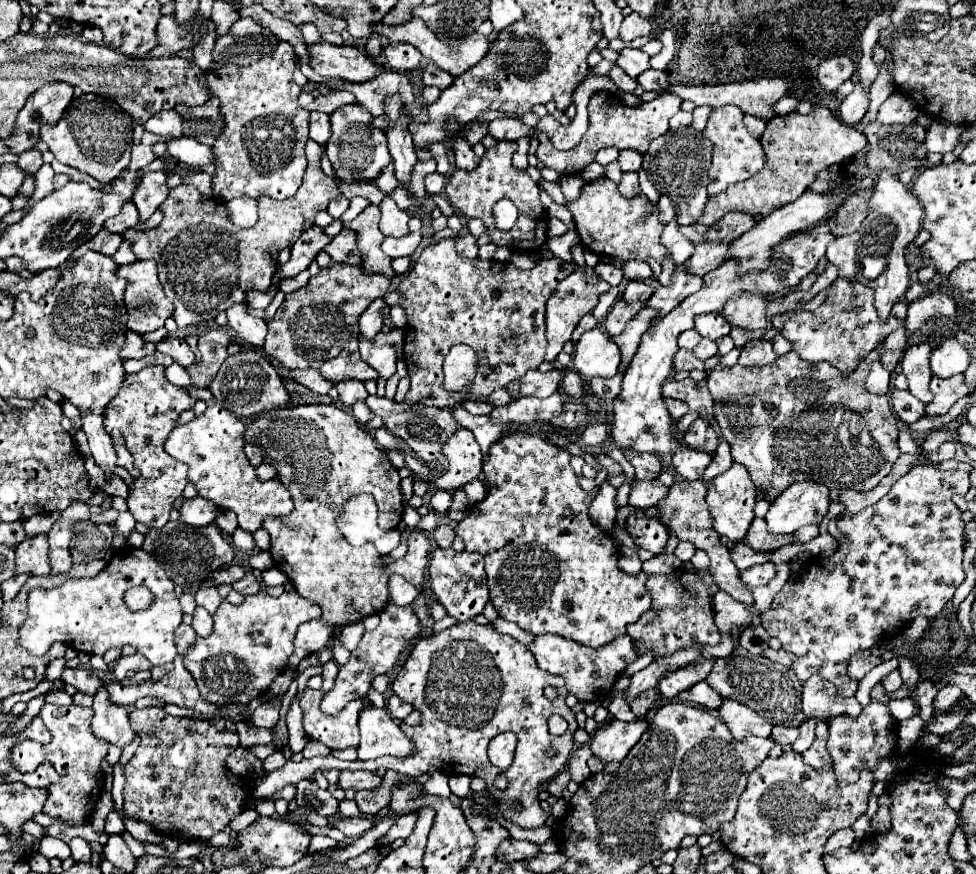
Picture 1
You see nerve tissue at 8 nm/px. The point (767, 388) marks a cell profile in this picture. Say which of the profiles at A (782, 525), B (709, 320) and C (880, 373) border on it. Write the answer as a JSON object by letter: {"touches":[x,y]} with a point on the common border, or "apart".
{"A":{"touches":[802,480]},"B":"apart","C":{"touches":[867,375]}}

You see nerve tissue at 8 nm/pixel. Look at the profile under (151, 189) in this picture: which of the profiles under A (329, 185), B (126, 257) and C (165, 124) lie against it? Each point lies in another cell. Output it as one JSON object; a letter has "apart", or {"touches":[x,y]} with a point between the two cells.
{"A":{"touches":[165,199]},"B":"apart","C":"apart"}

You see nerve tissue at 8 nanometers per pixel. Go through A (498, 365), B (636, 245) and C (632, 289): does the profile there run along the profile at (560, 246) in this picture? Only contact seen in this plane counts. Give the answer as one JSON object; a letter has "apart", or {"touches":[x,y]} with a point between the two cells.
{"A":{"touches":[562,258]},"B":{"touches":[577,234]},"C":"apart"}

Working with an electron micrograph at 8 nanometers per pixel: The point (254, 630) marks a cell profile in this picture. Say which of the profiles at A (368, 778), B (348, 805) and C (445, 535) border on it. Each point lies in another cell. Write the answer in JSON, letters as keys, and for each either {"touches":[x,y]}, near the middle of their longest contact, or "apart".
{"A":"apart","B":"apart","C":"apart"}

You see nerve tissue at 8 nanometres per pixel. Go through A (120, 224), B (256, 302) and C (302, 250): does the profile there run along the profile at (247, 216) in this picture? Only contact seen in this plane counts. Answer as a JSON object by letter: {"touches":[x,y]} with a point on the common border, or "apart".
{"A":"apart","B":"apart","C":"apart"}

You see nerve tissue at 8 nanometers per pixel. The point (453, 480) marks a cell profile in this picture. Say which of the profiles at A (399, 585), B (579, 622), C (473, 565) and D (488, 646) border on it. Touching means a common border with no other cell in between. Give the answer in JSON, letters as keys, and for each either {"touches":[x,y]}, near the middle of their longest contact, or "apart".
{"A":"apart","B":{"touches":[482,462]},"C":"apart","D":"apart"}

